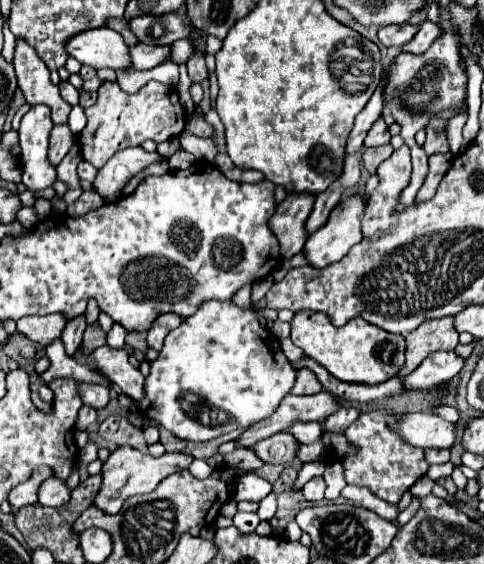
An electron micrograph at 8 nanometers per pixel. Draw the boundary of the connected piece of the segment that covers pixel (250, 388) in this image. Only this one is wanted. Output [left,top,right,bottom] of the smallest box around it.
[138,300,298,442]

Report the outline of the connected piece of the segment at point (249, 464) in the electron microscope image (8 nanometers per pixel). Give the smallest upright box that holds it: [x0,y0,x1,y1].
[224,448,264,470]

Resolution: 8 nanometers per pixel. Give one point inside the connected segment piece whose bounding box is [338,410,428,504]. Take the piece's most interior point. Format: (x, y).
(386, 465)

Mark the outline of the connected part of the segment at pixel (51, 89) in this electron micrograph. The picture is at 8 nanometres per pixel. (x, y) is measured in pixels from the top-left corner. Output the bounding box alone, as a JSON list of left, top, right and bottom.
[12,38,72,124]

